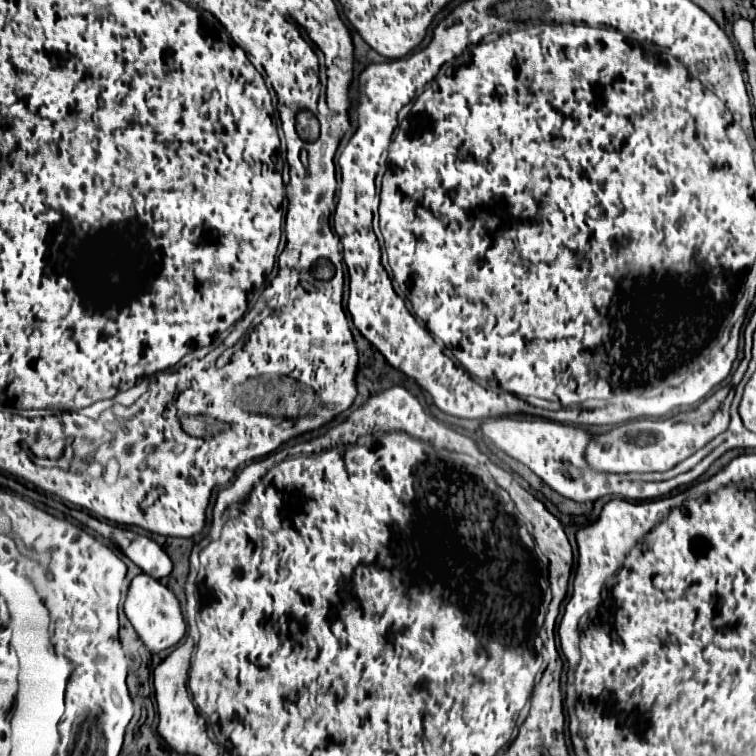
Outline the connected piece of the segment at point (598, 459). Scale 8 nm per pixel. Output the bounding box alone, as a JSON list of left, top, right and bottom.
[585,385,733,473]

